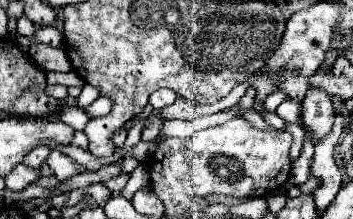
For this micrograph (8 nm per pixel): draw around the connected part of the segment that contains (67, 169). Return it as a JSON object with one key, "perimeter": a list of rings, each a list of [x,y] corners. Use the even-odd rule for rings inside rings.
{"perimeter":[[[58,149],[51,150],[47,158],[47,164],[60,181],[66,180],[83,171],[86,171],[83,166],[77,164],[65,154],[62,154],[62,152],[60,152]]]}

